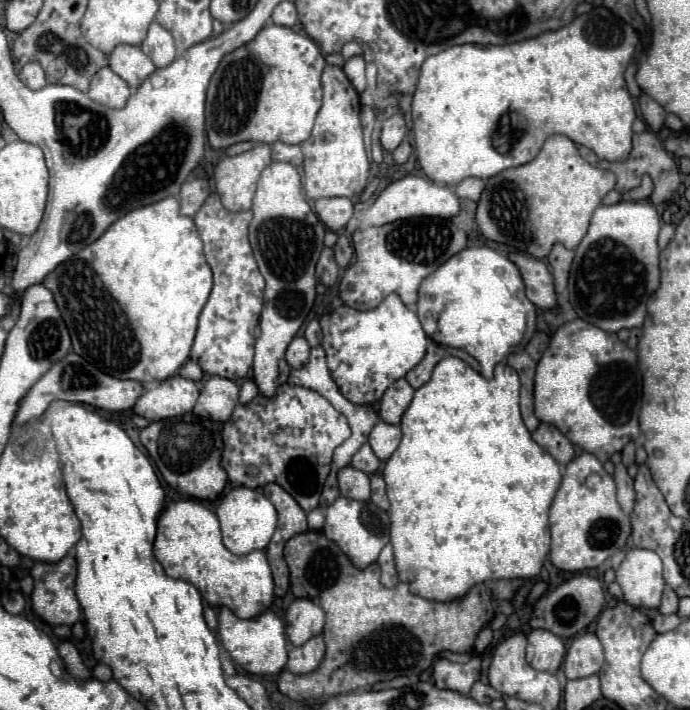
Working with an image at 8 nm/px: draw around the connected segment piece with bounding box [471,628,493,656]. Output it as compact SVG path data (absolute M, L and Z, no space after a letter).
M483 628L481 632L479 632L479 636L477 636L477 644L475 644L475 648L473 648L473 656L481 656L485 650L487 650L487 646L491 644L491 640L493 640L493 630L491 628Z

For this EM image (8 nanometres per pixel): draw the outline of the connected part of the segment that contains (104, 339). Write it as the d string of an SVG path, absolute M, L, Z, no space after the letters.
M169 198L121 216L99 240L85 246L79 254L71 256L47 274L43 284L55 298L71 334L75 354L113 378L151 382L175 376L189 360L197 316L209 298L213 280L193 220L181 216L179 202Z

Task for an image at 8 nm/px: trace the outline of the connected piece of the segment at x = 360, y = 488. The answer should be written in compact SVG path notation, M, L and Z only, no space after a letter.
M345 466L339 472L339 490L341 496L349 496L353 500L369 500L369 476L353 466Z

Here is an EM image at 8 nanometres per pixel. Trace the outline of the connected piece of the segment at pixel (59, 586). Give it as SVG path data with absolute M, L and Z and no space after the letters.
M67 554L63 560L53 562L53 564L39 562L33 566L31 576L35 576L35 588L31 594L31 608L47 624L71 626L79 620L81 608L79 608L79 600L75 596L75 574L77 574L77 562L75 562L73 554Z

